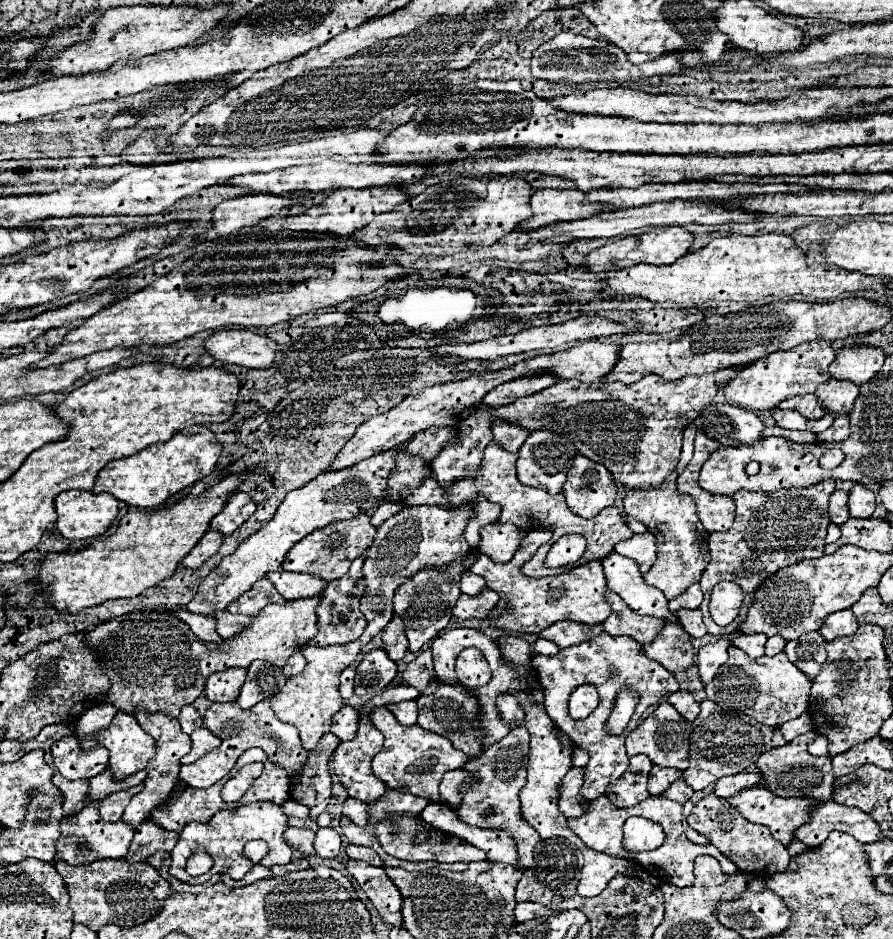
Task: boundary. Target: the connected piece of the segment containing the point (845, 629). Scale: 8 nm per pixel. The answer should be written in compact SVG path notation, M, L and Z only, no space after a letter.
M841 610L841 612L829 614L819 632L823 634L823 638L827 642L831 642L835 638L841 638L841 636L847 636L847 634L855 634L857 628L859 628L859 624L855 620L855 614L851 610Z

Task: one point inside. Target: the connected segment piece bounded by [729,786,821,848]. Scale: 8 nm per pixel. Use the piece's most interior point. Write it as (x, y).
(782, 816)

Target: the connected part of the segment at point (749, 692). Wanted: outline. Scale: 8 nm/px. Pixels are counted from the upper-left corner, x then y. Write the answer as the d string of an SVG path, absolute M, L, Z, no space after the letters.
M731 646L729 662L719 668L717 678L705 686L705 692L707 698L711 698L723 710L753 716L757 722L767 726L781 726L783 722L793 720L807 710L809 688L809 678L787 660L785 652L779 652L773 658L761 656L753 660L743 650Z

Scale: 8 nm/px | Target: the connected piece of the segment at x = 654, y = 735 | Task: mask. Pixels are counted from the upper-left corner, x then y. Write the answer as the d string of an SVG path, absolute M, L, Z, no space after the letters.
M669 702L657 706L657 710L647 716L629 736L625 742L627 756L645 754L649 756L651 764L663 766L663 768L677 768L687 770L689 768L689 736L691 736L691 722L687 722Z

